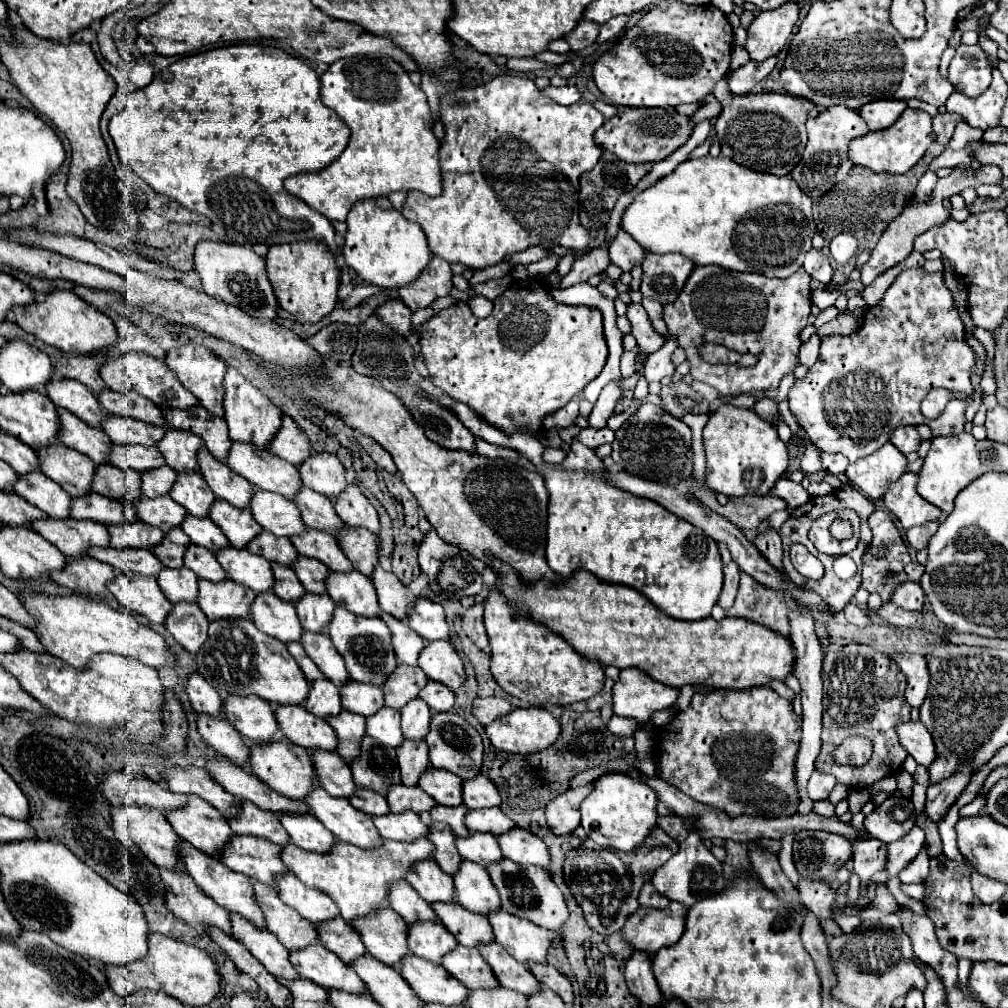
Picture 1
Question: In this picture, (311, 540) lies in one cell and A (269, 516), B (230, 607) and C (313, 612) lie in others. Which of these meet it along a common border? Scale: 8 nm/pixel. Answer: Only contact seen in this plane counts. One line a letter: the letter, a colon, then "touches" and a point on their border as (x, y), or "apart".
A: touches (298, 533)
B: apart
C: apart

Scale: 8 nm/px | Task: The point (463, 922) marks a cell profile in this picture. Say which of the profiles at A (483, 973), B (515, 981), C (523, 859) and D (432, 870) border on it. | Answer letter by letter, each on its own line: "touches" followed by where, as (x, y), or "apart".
A: touches (466, 945)
B: touches (484, 942)
C: apart
D: touches (442, 901)

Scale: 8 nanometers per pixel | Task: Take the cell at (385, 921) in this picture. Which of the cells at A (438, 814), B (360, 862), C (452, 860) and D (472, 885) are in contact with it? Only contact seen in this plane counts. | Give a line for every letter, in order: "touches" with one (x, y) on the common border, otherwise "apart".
A: apart
B: touches (367, 913)
C: apart
D: apart

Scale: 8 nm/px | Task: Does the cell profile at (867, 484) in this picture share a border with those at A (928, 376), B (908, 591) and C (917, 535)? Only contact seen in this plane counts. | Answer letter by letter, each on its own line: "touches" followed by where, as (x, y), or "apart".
A: touches (869, 454)
B: apart
C: apart

